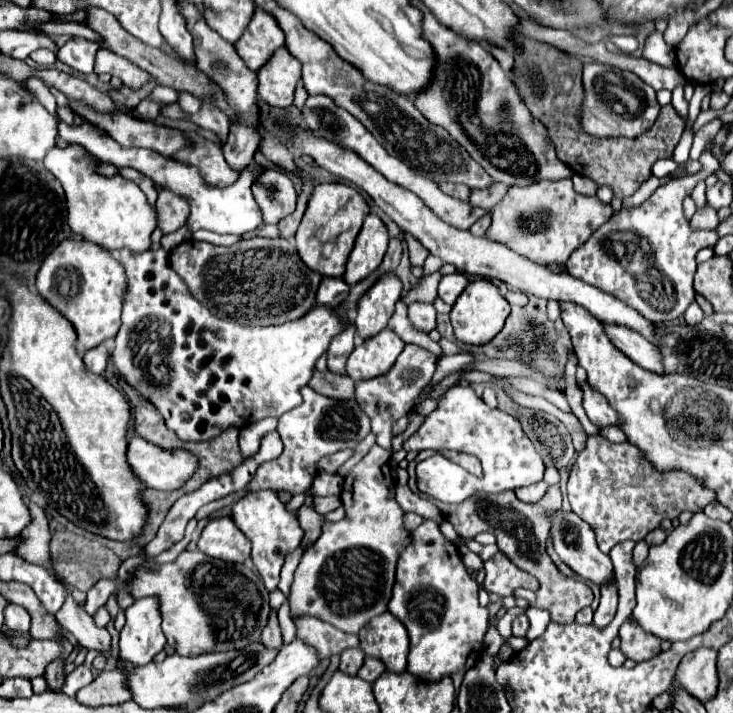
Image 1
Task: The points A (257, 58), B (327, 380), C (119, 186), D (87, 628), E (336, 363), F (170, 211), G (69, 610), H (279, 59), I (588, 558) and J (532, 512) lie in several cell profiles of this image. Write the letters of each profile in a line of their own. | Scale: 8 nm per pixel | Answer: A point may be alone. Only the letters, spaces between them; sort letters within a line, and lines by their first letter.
A
B
C
D G
E
F
H
I
J

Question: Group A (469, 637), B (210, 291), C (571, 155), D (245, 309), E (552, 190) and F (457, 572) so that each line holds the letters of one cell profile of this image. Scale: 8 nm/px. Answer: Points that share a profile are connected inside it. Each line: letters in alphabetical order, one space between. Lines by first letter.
A F
B D
C
E

